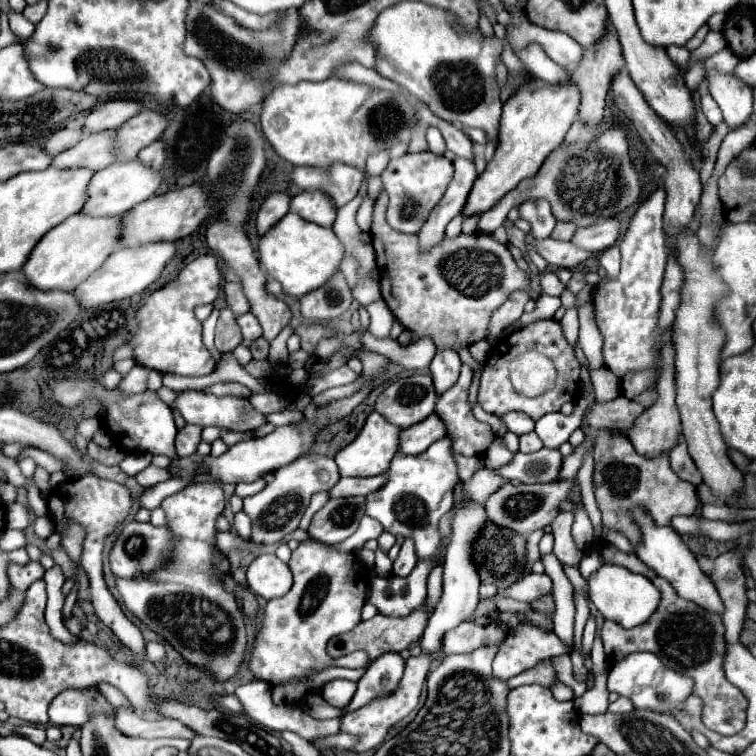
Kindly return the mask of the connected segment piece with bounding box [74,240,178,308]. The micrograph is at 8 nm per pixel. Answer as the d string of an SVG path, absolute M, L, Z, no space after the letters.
M166 240L150 242L134 248L118 248L88 280L84 280L84 284L80 284L80 288L74 290L74 294L78 296L84 308L96 308L100 304L124 300L134 294L140 294L162 274L164 266L176 256L176 252L178 252L176 242L166 242Z

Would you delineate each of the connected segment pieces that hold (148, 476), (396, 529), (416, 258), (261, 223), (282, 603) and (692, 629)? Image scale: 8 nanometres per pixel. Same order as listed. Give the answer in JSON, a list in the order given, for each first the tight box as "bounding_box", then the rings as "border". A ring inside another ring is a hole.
[{"bounding_box":[134,464,170,488],"border":[[[150,464],[150,466],[144,468],[142,472],[138,472],[134,478],[138,480],[138,484],[140,484],[142,488],[150,488],[150,486],[154,486],[154,484],[158,484],[158,482],[168,480],[168,478],[170,478],[170,472],[168,472],[168,468],[158,468],[158,466]]]},{"bounding_box":[366,440,458,560],"border":[[[436,440],[420,456],[397,454],[386,472],[387,478],[378,492],[366,496],[366,514],[378,520],[386,532],[414,540],[414,550],[420,560],[440,558],[440,518],[452,508],[452,488],[458,478],[454,452],[448,448],[448,440]]]},{"bounding_box":[370,192,530,352],"border":[[[382,192],[374,204],[374,222],[370,230],[372,246],[376,250],[376,260],[380,268],[380,292],[388,308],[392,310],[394,318],[404,326],[404,330],[408,330],[414,336],[412,342],[428,336],[432,338],[438,350],[452,348],[458,352],[460,348],[468,348],[470,344],[484,340],[492,312],[506,302],[506,290],[512,292],[530,288],[528,278],[516,266],[506,244],[494,240],[492,234],[474,232],[474,234],[460,234],[456,238],[444,236],[430,250],[420,250],[420,246],[416,244],[416,234],[404,234],[390,228],[390,224],[386,222],[386,208],[388,208],[388,196],[386,192]]]},{"bounding_box":[256,192,290,238],"border":[[[272,192],[264,204],[258,210],[256,216],[256,234],[258,238],[262,238],[278,220],[282,220],[288,214],[288,204],[290,204],[290,196],[284,192]]]},{"bounding_box":[250,538,368,686],"border":[[[314,538],[300,542],[288,564],[294,574],[294,586],[286,596],[268,600],[266,604],[264,620],[250,660],[254,676],[276,686],[292,678],[308,676],[308,672],[326,666],[360,668],[368,664],[366,652],[352,652],[342,658],[332,658],[326,652],[332,636],[344,634],[360,622],[360,610],[366,602],[368,584],[358,572],[356,560],[356,554],[338,552]]]},{"bounding_box":[602,578,746,736],"border":[[[654,578],[654,586],[660,590],[662,598],[656,608],[656,612],[636,628],[622,628],[616,622],[604,622],[602,626],[602,642],[604,650],[610,660],[620,660],[632,652],[654,652],[658,654],[664,664],[670,664],[680,674],[692,676],[694,680],[694,694],[702,698],[704,702],[704,724],[724,736],[738,734],[746,724],[746,698],[744,694],[732,686],[722,670],[722,658],[724,658],[724,624],[720,616],[712,616],[710,612],[704,612],[704,608],[690,604],[688,600],[682,600],[676,596],[676,590],[664,580]]]}]

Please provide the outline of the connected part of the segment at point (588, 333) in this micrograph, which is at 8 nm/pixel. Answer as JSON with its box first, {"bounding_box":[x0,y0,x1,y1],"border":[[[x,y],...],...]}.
{"bounding_box":[578,302,604,370],"border":[[[582,302],[578,308],[580,314],[580,348],[588,360],[588,366],[592,370],[598,370],[604,366],[602,360],[602,334],[594,320],[594,306],[592,302]]]}

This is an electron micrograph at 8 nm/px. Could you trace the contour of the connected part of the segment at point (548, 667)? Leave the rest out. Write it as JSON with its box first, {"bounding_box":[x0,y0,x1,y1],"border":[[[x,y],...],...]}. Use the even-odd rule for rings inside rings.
{"bounding_box":[508,660,556,688],"border":[[[546,660],[544,664],[538,664],[536,668],[522,672],[520,676],[514,676],[512,680],[508,680],[508,686],[516,688],[522,684],[540,684],[544,688],[550,688],[554,682],[556,682],[556,670],[554,670],[552,662]]]}

